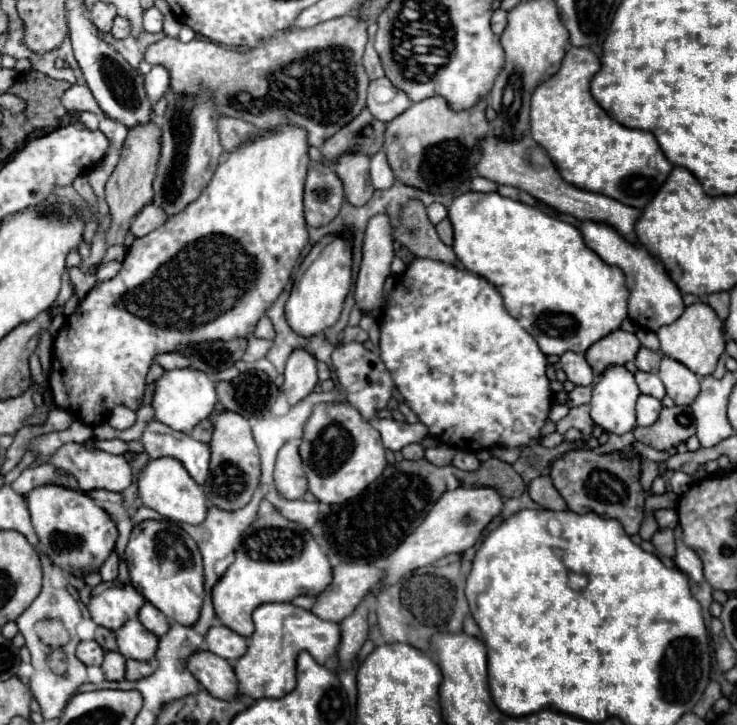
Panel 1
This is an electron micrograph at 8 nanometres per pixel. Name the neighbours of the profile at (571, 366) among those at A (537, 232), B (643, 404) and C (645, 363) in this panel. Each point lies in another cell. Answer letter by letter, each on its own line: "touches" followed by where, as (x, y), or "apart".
A: touches (573, 352)
B: apart
C: apart

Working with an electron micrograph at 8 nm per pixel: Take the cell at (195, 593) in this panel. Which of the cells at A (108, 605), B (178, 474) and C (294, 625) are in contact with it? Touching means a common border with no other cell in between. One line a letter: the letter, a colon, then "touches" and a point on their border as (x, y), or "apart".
A: touches (137, 591)
B: touches (173, 520)
C: apart

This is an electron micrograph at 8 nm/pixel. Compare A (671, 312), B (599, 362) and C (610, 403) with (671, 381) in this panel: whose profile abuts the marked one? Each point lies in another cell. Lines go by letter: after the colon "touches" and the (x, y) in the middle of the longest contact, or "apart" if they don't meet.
A: apart
B: apart
C: apart

